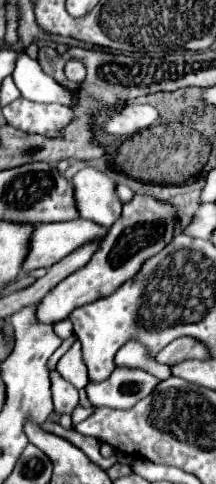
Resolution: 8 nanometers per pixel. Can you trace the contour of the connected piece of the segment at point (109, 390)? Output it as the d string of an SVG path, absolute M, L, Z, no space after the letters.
M116 367L106 381L88 383L86 393L94 407L130 409L136 401L148 397L158 383L160 379L144 369Z

